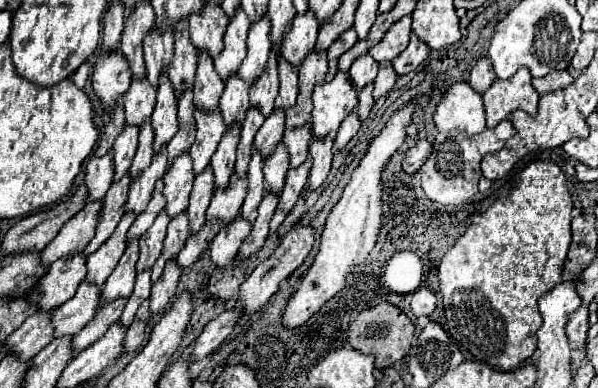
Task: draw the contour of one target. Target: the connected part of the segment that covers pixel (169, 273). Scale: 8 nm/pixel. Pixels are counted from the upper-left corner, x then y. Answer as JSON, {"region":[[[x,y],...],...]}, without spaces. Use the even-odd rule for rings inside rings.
{"region":[[[172,258],[172,260],[168,260],[168,264],[166,264],[162,276],[160,276],[160,280],[158,280],[156,284],[152,284],[152,294],[150,294],[152,314],[158,314],[158,312],[162,312],[162,310],[168,306],[168,302],[170,302],[170,298],[174,296],[174,290],[176,290],[176,286],[178,286],[180,270],[182,270],[182,268],[180,268],[178,262]]]}

